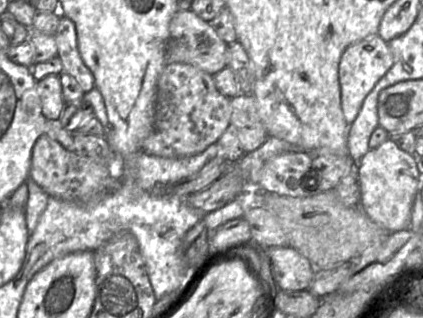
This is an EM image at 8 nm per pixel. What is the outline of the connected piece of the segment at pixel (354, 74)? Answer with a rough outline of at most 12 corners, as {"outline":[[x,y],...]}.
{"outline":[[379,35],[348,46],[339,62],[348,125],[393,64]]}

